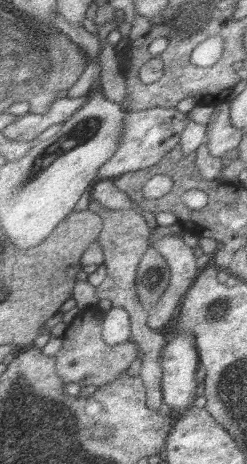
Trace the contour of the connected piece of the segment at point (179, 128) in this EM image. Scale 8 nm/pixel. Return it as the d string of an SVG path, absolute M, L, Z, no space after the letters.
M150 107L146 111L136 111L132 113L128 109L128 115L122 123L124 127L124 135L118 143L116 153L100 167L98 171L98 179L106 181L108 177L120 177L126 173L144 173L146 169L152 169L158 165L158 161L170 153L178 143L180 143L180 135L186 129L186 125L190 125L192 119L188 113L178 111L176 107Z

